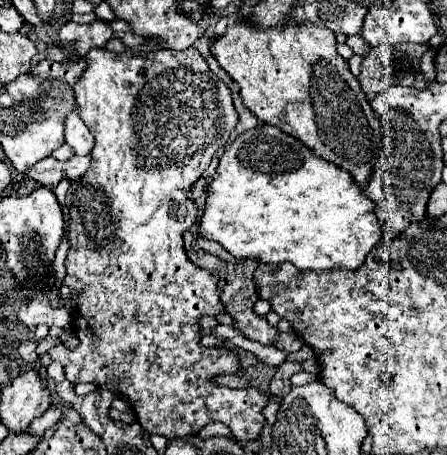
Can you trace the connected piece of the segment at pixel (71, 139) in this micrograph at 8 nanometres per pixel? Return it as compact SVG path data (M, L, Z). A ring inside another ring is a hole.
M73 110L69 112L69 116L65 118L65 142L75 150L75 154L85 156L91 152L93 146L93 138L91 132L85 128L83 120L79 118L79 114Z

